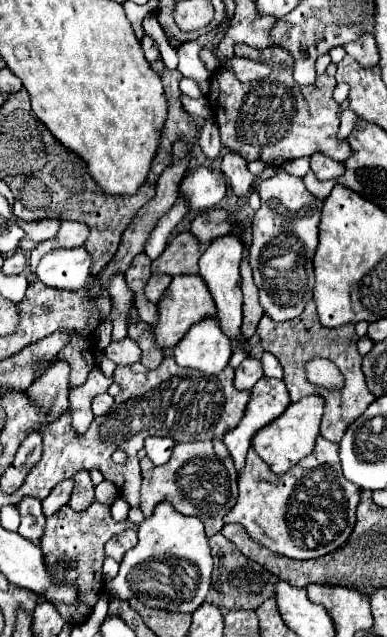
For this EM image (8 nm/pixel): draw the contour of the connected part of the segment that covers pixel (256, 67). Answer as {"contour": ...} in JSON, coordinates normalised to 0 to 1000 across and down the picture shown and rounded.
{"contour":[[[592,91],[592,94],[566,94],[566,104],[597,104],[623,129],[649,129],[685,122],[711,104],[680,100],[664,94],[633,94],[633,91]]]}

